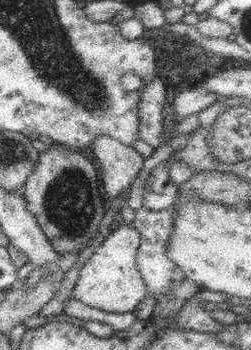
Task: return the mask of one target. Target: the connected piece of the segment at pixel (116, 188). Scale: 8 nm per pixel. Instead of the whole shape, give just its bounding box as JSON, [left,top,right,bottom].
[91,135,143,201]

